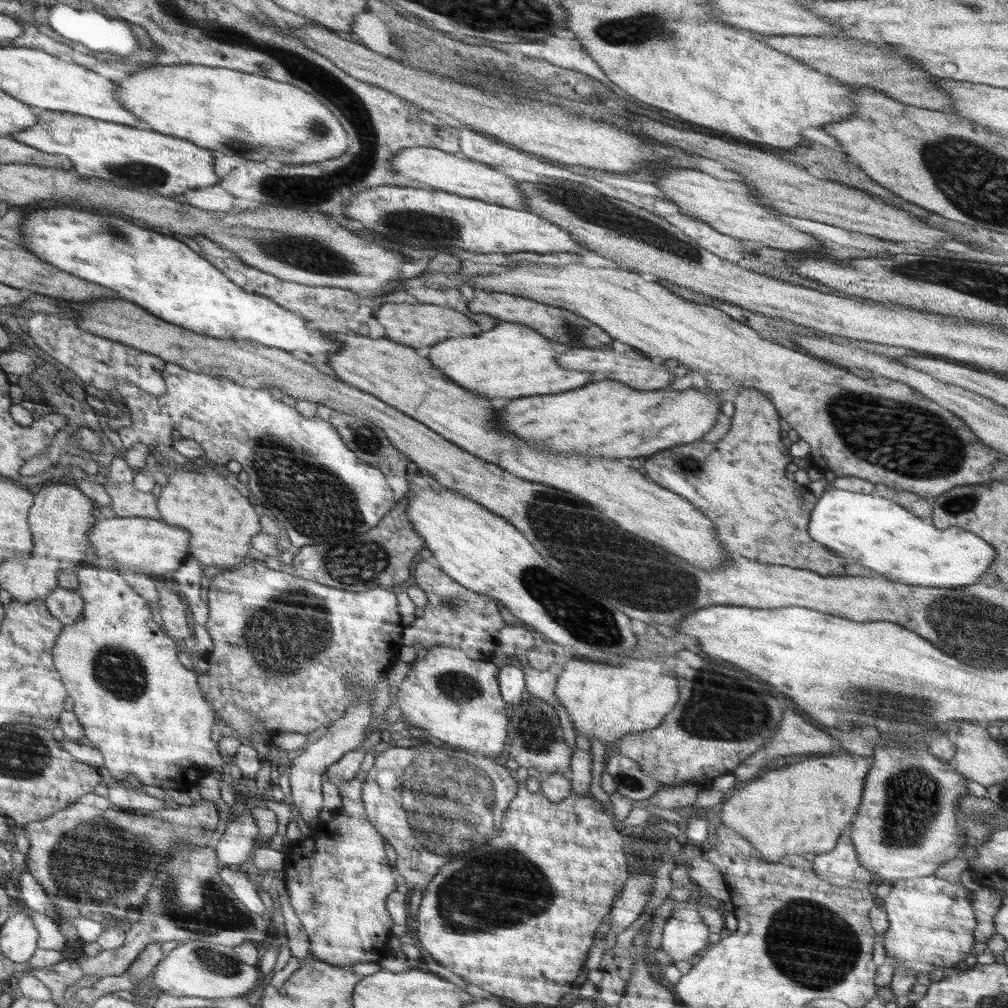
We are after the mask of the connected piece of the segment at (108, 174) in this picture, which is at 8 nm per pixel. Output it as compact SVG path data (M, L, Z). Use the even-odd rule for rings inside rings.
M43 110L38 115L42 117L34 126L12 133L11 137L42 152L67 156L80 176L122 182L142 192L158 192L164 196L221 181L212 170L214 158L210 152L192 141L68 112Z

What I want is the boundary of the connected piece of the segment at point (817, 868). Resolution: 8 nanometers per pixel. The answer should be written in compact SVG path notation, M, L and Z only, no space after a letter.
M841 835L832 852L818 854L814 860L814 872L822 880L836 886L864 890L877 877L866 870L857 859L851 836Z

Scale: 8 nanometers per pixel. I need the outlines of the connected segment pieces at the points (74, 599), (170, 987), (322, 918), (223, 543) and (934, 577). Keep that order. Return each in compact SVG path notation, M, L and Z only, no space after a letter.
M58 586L44 601L48 612L63 625L74 624L83 614L85 601L79 590L70 591Z
M200 940L178 942L153 970L151 977L155 991L176 998L196 996L201 998L236 998L244 997L256 988L259 974L258 966L239 960L233 947L226 947Z
M359 769L352 780L339 784L341 808L334 810L332 820L315 826L309 836L290 845L286 865L282 869L290 904L309 936L310 952L332 966L350 967L358 962L377 962L385 958L386 954L393 954L388 948L392 917L387 911L387 899L396 888L384 852L385 842L370 826L363 805L362 788L366 777L367 772Z
M170 466L168 469L168 484L161 488L160 497L157 498L157 510L160 512L161 521L180 528L188 529L192 533L191 548L192 558L196 558L204 566L223 568L237 568L242 560L248 560L248 549L251 547L252 537L260 534L257 510L248 502L249 498L240 496L222 475L218 476L215 470L198 467Z
M839 488L823 494L810 516L810 539L828 547L846 563L862 564L869 573L889 581L924 587L976 584L996 556L994 548L972 532L958 527L938 530L932 522L924 522L892 500L876 498L876 494Z

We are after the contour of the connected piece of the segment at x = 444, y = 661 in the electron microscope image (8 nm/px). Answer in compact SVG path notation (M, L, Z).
M445 645L432 646L426 648L421 652L419 659L414 660L411 663L412 667L408 670L408 675L404 678L398 689L398 706L400 707L401 714L406 720L406 724L409 727L420 727L430 732L431 740L442 740L444 743L448 743L451 749L460 748L468 752L473 752L476 755L487 756L488 758L497 759L498 754L504 750L504 742L506 742L506 732L509 732L509 722L506 718L506 702L502 700L500 696L500 690L498 690L498 668L494 666L494 663L480 662L480 660L472 660L463 652L460 648L451 648Z

